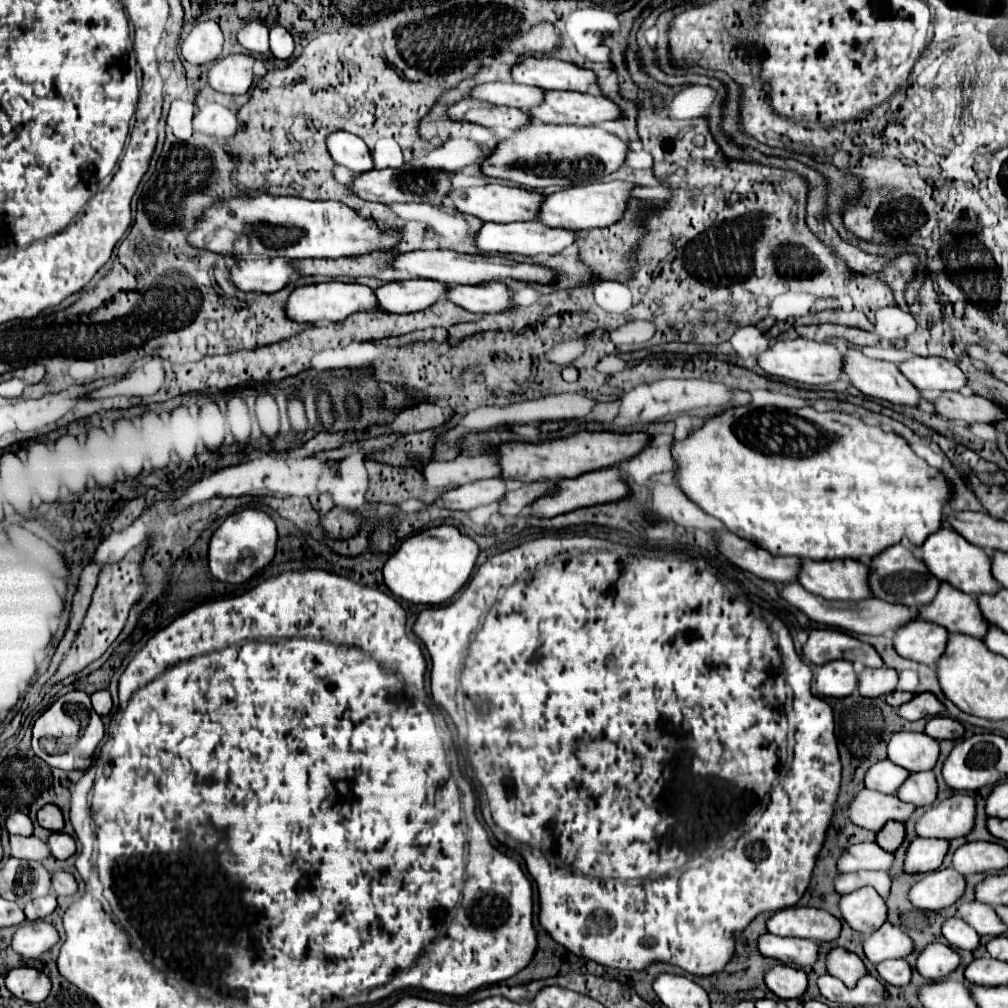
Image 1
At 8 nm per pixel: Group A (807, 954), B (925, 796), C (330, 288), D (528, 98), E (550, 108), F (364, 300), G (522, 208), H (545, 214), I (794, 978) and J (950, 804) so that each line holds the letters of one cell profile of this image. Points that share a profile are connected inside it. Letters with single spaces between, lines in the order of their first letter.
A
B
C F
D
E
G
H
I
J

